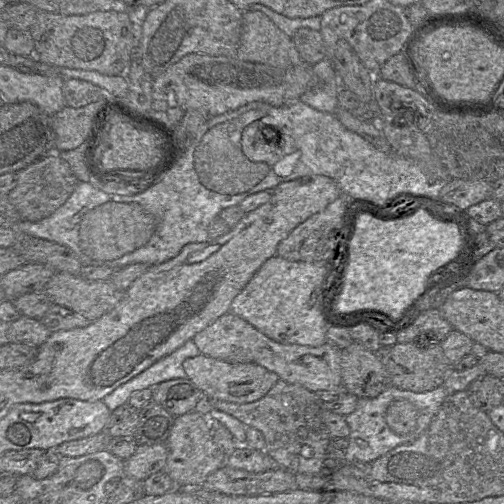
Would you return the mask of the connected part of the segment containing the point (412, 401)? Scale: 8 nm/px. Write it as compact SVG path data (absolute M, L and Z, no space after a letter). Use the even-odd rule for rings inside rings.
M443 384L426 392L413 392L392 385L375 398L358 398L356 409L347 415L349 446L345 451L350 462L371 462L395 447L414 441L429 427L448 396Z

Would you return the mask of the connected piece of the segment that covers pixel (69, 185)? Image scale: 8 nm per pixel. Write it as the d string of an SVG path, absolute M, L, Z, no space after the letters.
M50 153L16 173L17 185L8 198L22 220L39 221L48 217L67 201L78 184L70 165L57 153Z

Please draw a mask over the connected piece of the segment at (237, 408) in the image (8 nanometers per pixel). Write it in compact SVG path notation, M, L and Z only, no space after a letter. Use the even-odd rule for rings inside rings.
M279 379L266 395L254 402L217 401L215 409L230 414L246 427L259 430L265 439L265 451L276 461L276 467L293 473L319 474L331 440L325 425L326 410L322 402L316 392ZM303 445L312 448L313 457L307 459L300 455Z

